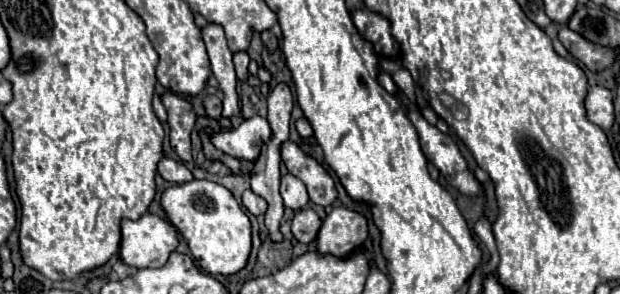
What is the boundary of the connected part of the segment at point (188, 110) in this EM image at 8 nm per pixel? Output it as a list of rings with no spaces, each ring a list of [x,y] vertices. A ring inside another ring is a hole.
[[[163,92],[161,96],[163,106],[169,114],[169,126],[171,126],[171,146],[181,156],[183,162],[191,162],[191,140],[189,134],[193,130],[193,106],[187,98],[175,92]]]

